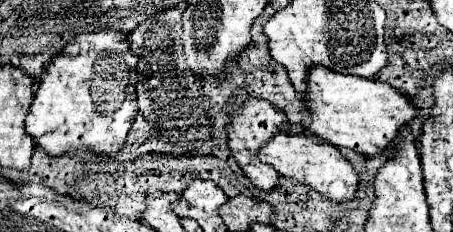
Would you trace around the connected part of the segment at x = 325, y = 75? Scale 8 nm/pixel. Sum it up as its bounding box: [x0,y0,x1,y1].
[303,67,419,157]

